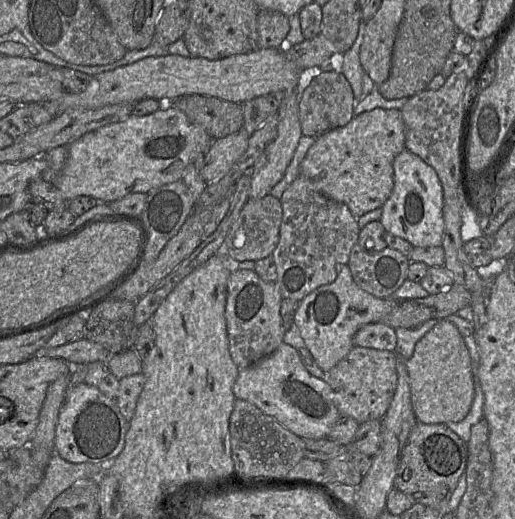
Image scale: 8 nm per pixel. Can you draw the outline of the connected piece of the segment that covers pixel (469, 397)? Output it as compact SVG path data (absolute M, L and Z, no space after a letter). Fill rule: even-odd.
M447 319L439 320L415 345L412 356L406 360L412 407L418 422L446 424L460 422L469 414L474 396L474 377L471 359L463 337L456 326Z

